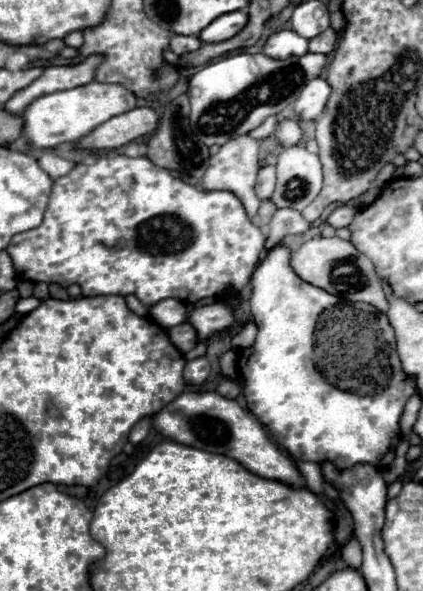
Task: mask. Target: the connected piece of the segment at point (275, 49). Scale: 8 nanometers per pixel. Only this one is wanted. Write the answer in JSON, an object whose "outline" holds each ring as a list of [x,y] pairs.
{"outline":[[[278,31],[268,37],[264,55],[270,55],[272,59],[286,59],[290,55],[304,55],[308,53],[308,41],[300,37],[296,31]]]}

